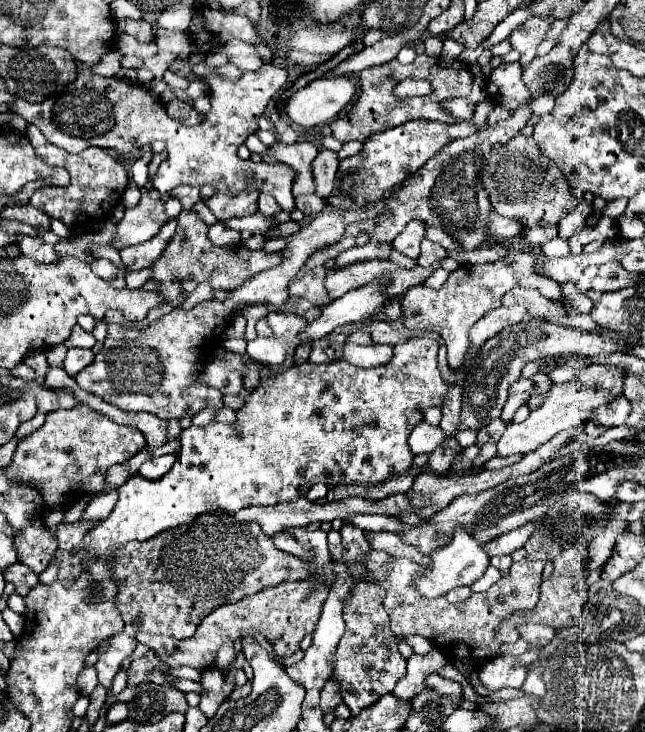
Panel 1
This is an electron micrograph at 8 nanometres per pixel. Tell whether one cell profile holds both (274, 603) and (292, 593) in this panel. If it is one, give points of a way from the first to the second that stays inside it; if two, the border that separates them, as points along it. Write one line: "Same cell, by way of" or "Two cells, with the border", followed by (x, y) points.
Same cell, by way of (285, 601)

